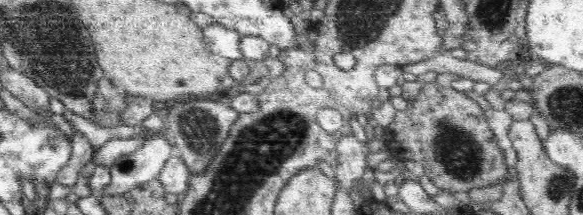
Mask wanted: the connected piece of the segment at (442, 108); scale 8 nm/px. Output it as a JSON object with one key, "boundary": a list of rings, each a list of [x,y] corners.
{"boundary":[[[429,83],[421,87],[415,99],[409,101],[405,110],[397,110],[392,122],[385,128],[385,142],[392,157],[401,161],[411,160],[424,167],[424,173],[441,190],[449,193],[469,191],[501,183],[507,174],[502,145],[492,132],[484,111],[475,100],[465,92],[459,92],[452,87],[441,87],[439,83]]]}

